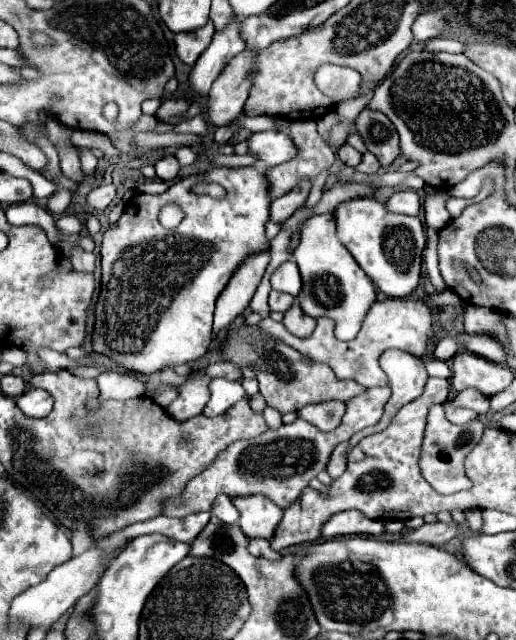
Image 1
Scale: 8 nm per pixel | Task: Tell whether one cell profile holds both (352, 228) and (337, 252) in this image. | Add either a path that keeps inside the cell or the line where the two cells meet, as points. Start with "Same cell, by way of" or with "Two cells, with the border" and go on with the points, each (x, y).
Two cells, with the border (334, 213), (337, 222), (337, 235), (340, 242), (348, 248), (358, 266), (372, 279), (379, 292)

